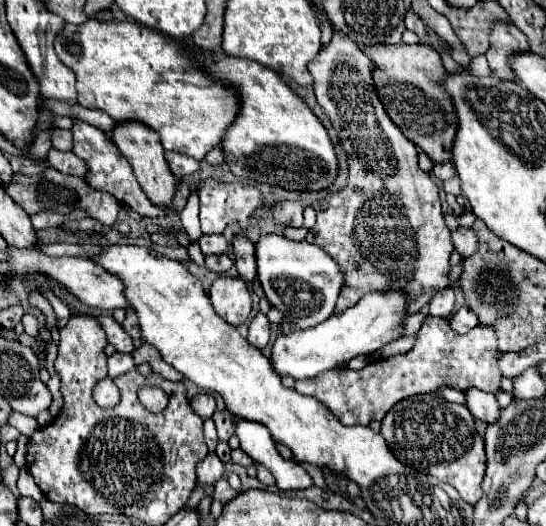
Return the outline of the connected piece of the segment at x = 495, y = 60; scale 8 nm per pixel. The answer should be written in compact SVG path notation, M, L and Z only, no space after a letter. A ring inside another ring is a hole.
M497 20L491 28L491 46L485 52L491 70L495 70L497 78L501 80L515 80L511 68L507 66L507 56L513 52L529 50L527 36L511 22L511 20Z

